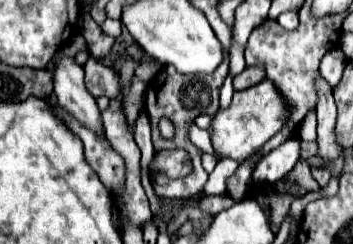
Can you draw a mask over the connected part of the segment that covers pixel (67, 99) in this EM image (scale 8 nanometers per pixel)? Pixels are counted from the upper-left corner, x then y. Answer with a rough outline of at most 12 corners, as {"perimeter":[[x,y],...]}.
{"perimeter":[[74,58],[54,68],[54,96],[74,120],[104,134],[100,110]]}

